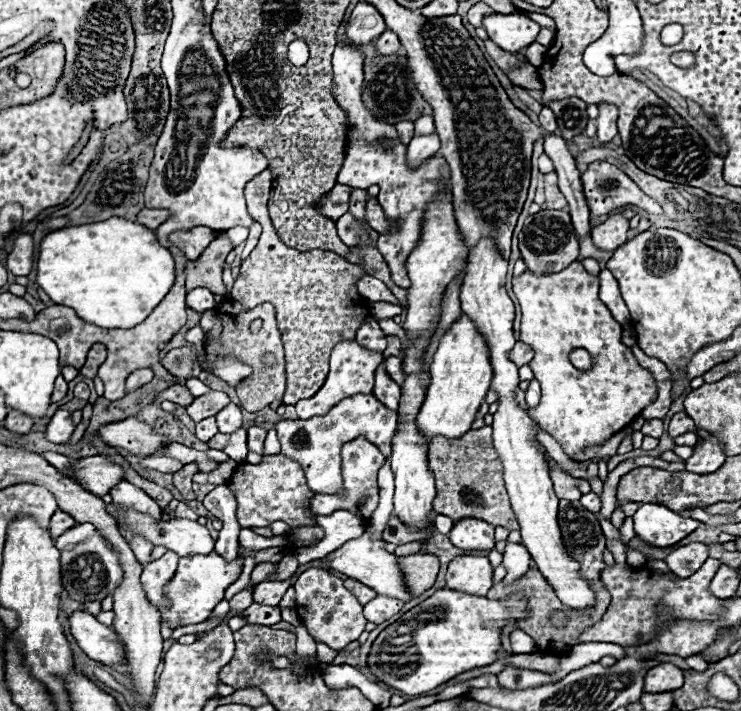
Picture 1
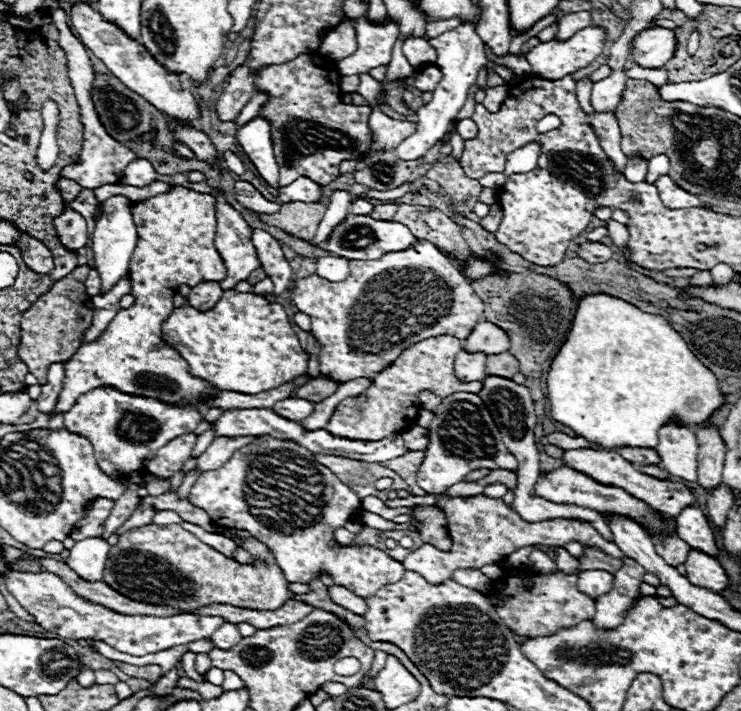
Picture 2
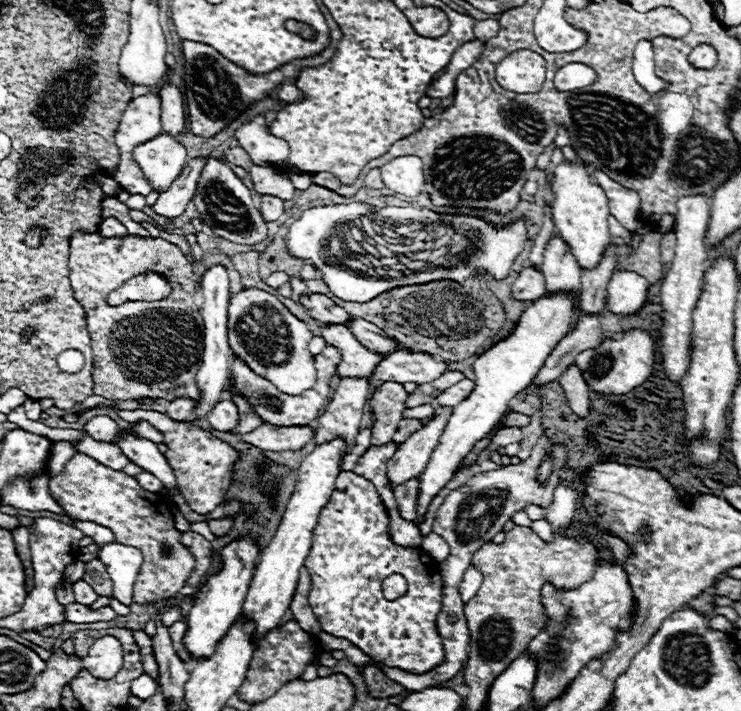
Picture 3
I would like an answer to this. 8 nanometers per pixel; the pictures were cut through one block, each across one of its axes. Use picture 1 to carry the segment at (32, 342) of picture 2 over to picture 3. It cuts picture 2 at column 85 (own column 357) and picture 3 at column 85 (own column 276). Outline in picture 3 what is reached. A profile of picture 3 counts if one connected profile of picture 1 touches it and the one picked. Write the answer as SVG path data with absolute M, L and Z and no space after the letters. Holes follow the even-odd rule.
M98 232L78 234L70 240L70 284L74 298L84 308L94 354L92 382L96 396L106 400L200 398L196 386L198 368L194 366L202 362L202 318L194 302L194 270L178 246L162 238L104 238ZM138 274L164 276L172 286L172 294L156 302L108 306L106 296Z

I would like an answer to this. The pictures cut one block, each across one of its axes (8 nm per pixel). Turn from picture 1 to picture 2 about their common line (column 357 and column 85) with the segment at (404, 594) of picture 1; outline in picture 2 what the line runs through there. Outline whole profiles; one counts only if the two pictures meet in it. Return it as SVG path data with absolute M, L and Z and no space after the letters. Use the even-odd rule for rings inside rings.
M86 538L74 544L66 564L86 582L98 582L102 580L108 552L110 552L110 544L106 540Z

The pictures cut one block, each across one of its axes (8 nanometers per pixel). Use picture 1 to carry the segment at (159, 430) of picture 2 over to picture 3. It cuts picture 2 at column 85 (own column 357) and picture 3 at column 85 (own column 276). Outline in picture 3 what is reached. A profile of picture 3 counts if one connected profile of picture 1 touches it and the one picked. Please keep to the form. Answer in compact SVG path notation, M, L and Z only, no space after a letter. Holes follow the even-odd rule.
M94 416L90 418L84 428L82 428L88 436L92 436L94 440L100 440L100 442L110 442L114 444L114 440L120 436L120 434L126 434L112 418L108 416Z

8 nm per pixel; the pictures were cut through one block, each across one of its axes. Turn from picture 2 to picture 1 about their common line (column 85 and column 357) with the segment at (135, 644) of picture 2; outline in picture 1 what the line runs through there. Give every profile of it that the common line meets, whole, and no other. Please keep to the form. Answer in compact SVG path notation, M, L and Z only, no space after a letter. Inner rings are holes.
M308 568L294 582L294 590L296 612L316 640L326 642L334 650L344 650L350 642L358 640L368 620L362 616L362 604L356 600L356 596L352 596L352 592L344 588L344 582L338 576L322 568Z

